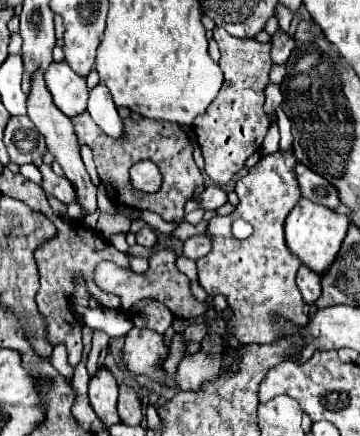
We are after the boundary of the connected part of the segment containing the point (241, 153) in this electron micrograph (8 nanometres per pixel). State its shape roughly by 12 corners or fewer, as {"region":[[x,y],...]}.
{"region":[[214,27],[224,85],[196,117],[224,187],[260,151],[270,47]]}

